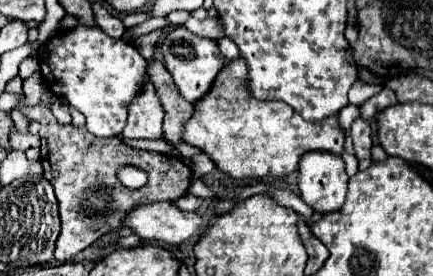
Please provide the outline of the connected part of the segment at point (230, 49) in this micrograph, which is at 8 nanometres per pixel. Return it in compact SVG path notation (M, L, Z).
M223 37L223 39L219 39L217 43L219 43L219 49L221 49L221 53L223 53L223 57L225 57L227 61L233 61L233 59L239 57L239 47L237 47L231 39Z

